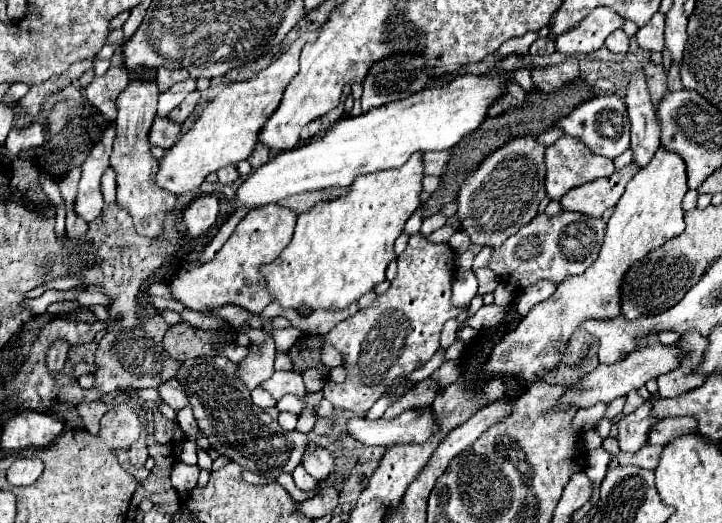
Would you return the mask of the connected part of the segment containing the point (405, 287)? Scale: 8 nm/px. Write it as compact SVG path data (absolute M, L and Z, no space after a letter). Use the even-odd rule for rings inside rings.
M415 233L405 251L397 257L397 265L399 273L383 295L377 295L367 309L359 309L353 317L345 319L325 335L325 343L343 353L347 369L345 383L337 385L327 381L323 387L323 395L333 407L351 413L369 411L395 377L409 375L435 355L445 321L455 319L465 311L465 307L455 307L451 303L455 251L449 243L431 243L421 233Z

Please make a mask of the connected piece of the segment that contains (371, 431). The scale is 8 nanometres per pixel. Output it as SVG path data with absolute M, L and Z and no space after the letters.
M427 407L423 411L409 409L393 421L351 419L347 427L349 427L349 435L359 443L389 447L395 443L413 443L413 441L423 443L433 435L437 423L431 417L431 409Z

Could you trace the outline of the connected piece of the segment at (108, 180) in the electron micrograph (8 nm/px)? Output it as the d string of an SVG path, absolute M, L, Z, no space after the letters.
M111 167L101 177L101 193L103 193L105 203L113 203L115 201L115 173L113 173Z

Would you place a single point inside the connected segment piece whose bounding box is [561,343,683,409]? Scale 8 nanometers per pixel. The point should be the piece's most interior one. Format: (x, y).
(607, 382)

